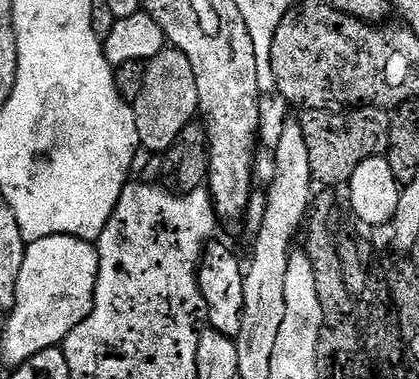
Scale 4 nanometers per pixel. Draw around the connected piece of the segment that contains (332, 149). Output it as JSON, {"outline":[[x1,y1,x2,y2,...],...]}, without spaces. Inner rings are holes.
{"outline":[[361,105,338,111,301,110,299,115,298,126,302,137,306,137,312,178,317,184,325,183,328,187,347,184,362,161,388,154,392,116,385,108]]}

